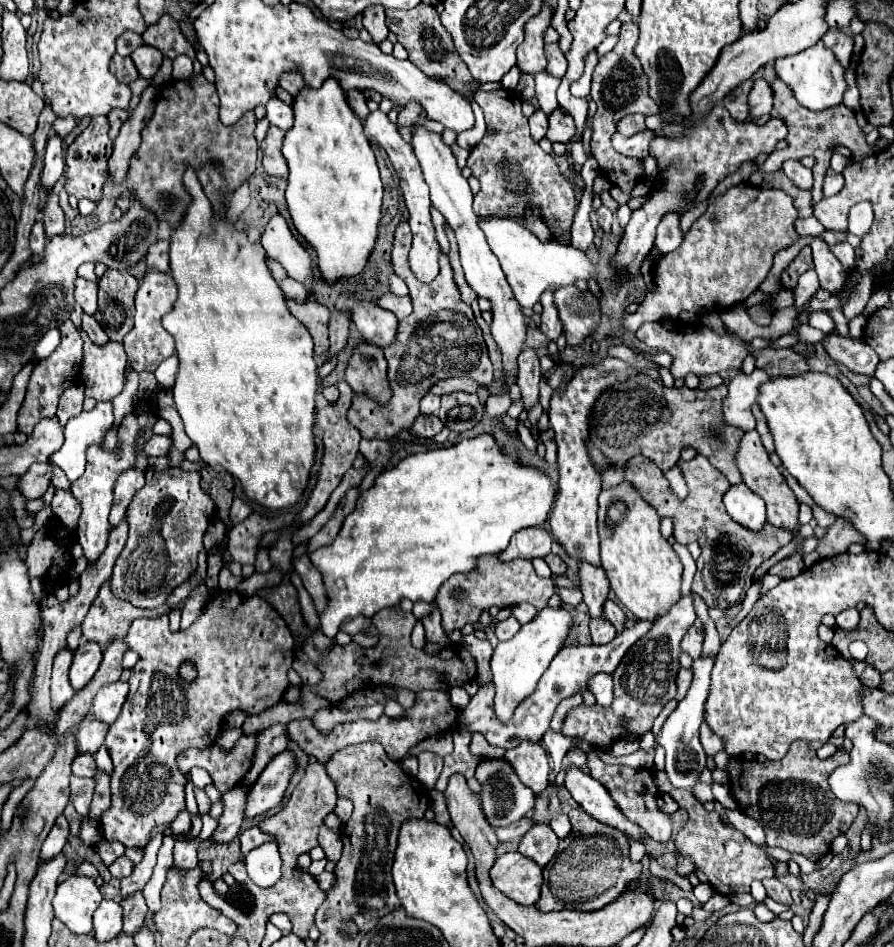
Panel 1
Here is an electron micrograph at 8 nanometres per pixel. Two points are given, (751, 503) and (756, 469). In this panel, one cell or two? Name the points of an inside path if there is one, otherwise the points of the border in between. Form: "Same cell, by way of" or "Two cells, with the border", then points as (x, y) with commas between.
Two cells, with the border (743, 483), (745, 483), (753, 492), (755, 492), (755, 494), (761, 496), (761, 498), (763, 498), (763, 500), (765, 501), (767, 523)

